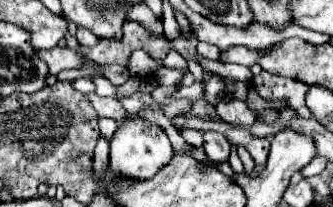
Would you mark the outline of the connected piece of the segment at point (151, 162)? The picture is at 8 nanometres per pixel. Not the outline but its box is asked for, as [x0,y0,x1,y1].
[109,115,173,179]

